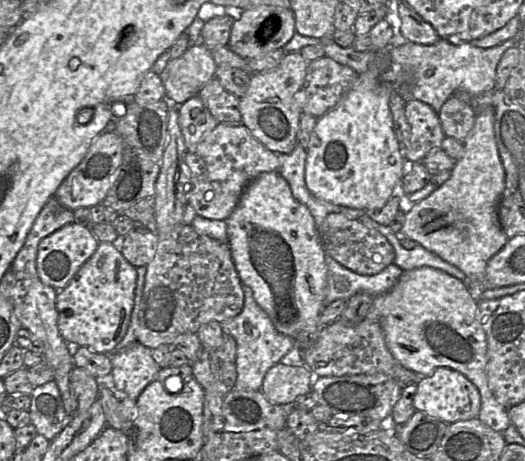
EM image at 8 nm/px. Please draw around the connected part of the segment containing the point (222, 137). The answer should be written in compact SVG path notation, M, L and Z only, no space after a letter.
M219 123L196 146L187 150L185 163L190 171L188 202L196 214L211 220L225 220L235 209L248 183L261 173L279 171L280 162L243 124Z

